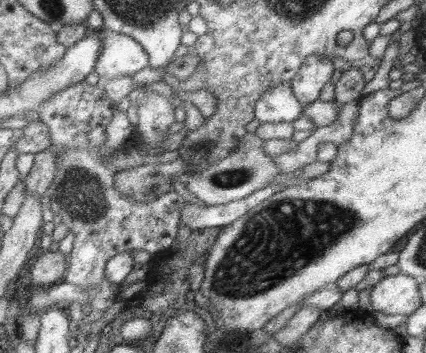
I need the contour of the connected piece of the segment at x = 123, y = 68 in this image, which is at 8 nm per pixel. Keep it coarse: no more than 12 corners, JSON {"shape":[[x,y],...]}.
{"shape":[[99,29],[100,80],[133,76],[148,65],[141,45]]}

